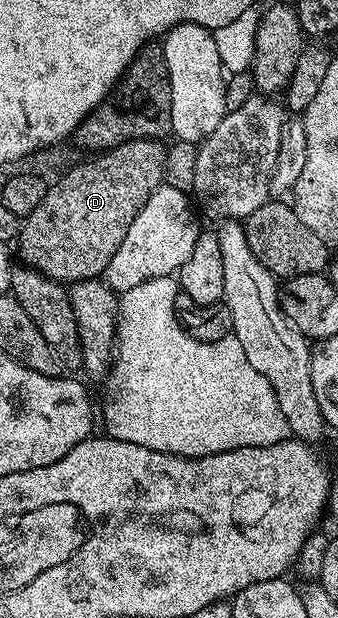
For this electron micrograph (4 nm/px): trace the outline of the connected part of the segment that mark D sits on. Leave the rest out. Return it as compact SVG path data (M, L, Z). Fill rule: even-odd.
M133 139L116 145L110 151L95 154L87 163L80 163L66 171L46 188L44 197L30 215L21 220L16 246L25 266L47 275L63 285L79 283L81 279L96 279L105 272L108 261L120 249L128 225L136 221L136 213L144 209L144 201L152 197L157 187L163 186L162 170L166 147L157 139Z

